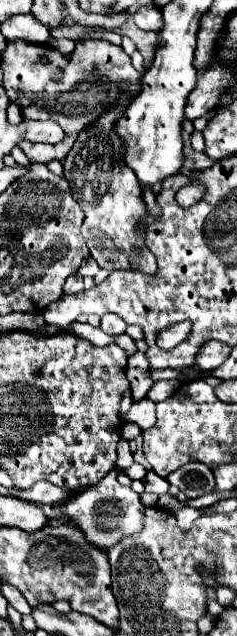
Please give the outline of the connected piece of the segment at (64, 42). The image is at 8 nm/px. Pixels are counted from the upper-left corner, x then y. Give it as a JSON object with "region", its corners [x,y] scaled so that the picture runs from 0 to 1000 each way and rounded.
{"region":[[[228,58],[203,64],[203,71],[211,74],[228,74],[228,77],[245,77],[253,83],[270,83],[270,86],[295,86],[304,83],[304,77],[312,77],[312,64],[295,64],[295,61],[236,61],[228,64]]]}

